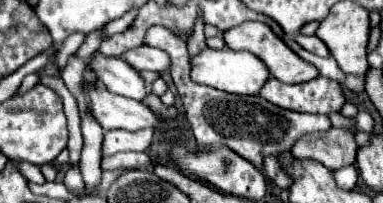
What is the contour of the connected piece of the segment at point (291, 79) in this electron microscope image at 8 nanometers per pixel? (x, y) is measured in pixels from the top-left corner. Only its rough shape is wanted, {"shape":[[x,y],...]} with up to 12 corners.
{"shape":[[244,21],[222,37],[250,51],[284,83],[318,77],[266,23]]}

